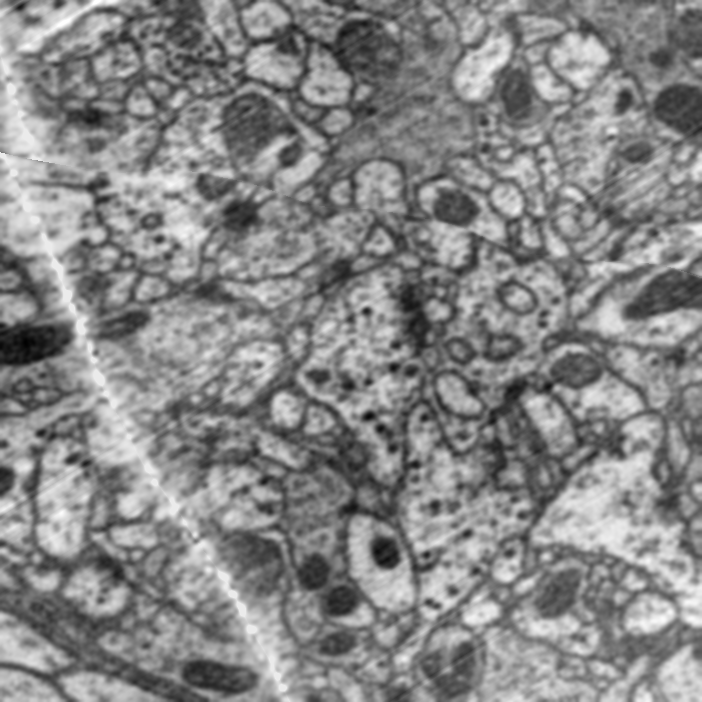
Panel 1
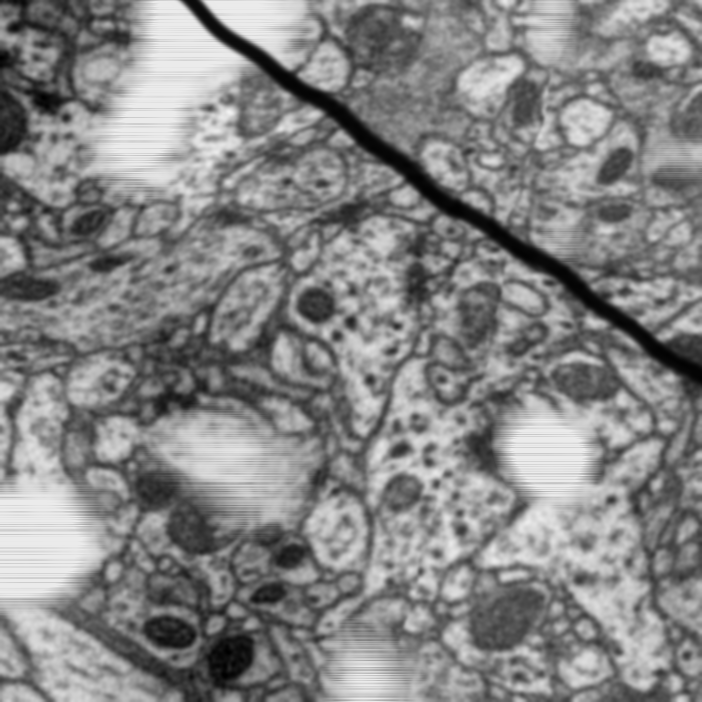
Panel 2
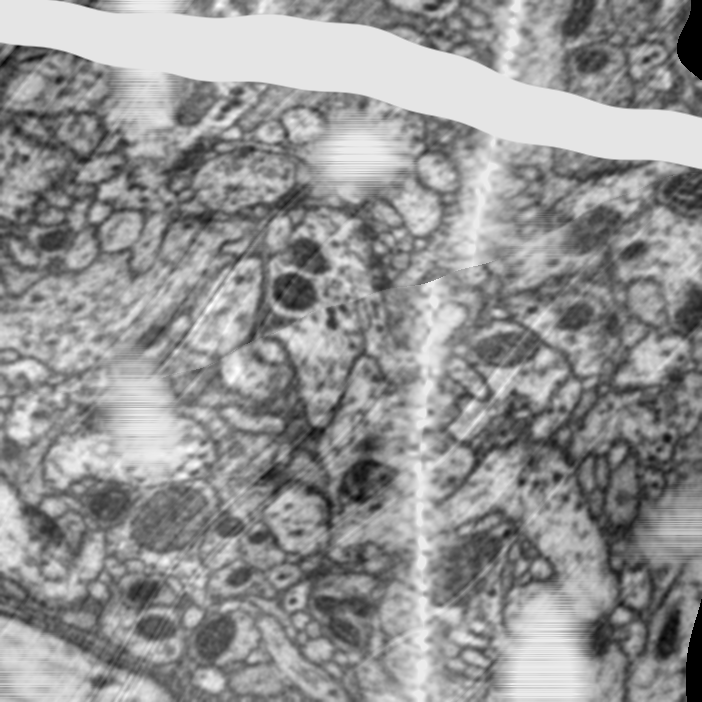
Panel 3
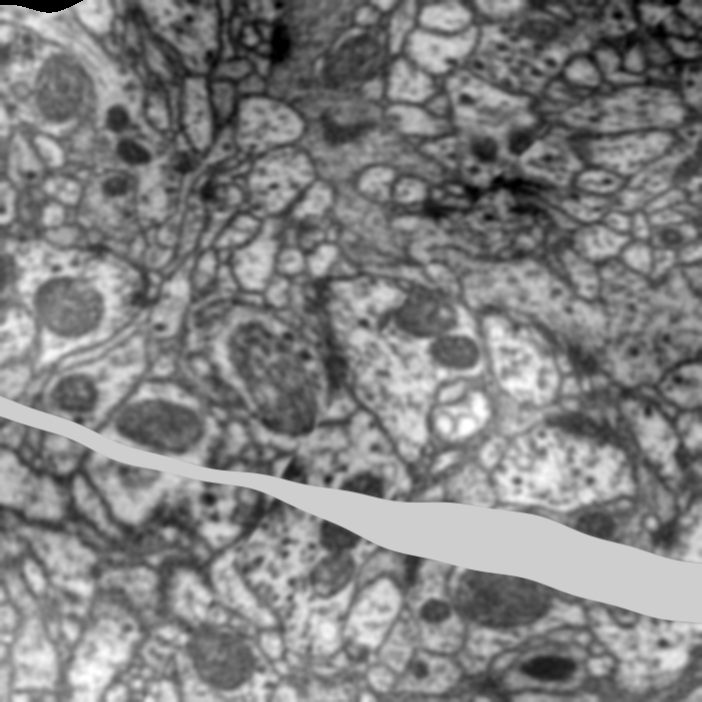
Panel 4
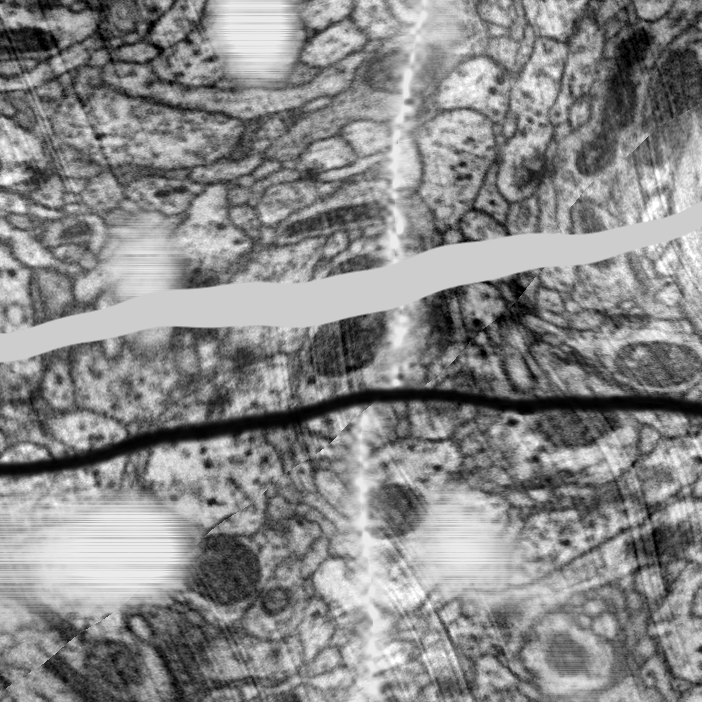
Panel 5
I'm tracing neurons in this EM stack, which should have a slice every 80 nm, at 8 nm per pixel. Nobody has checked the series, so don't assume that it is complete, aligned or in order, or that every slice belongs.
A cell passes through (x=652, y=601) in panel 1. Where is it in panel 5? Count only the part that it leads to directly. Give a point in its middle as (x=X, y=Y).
(x=566, y=658)

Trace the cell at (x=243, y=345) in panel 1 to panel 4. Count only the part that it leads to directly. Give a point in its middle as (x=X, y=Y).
(x=522, y=362)

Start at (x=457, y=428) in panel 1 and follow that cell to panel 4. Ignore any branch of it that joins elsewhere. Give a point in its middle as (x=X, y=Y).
(x=280, y=374)

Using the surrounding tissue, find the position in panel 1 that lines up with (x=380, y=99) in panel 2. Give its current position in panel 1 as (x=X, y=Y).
(x=379, y=112)

